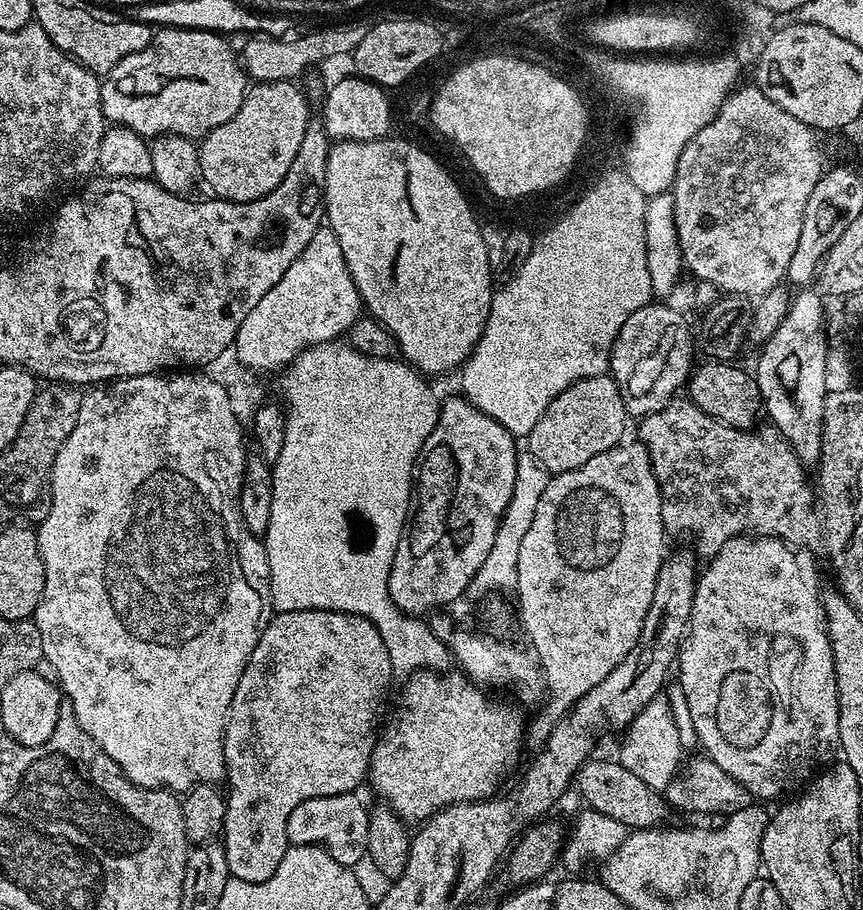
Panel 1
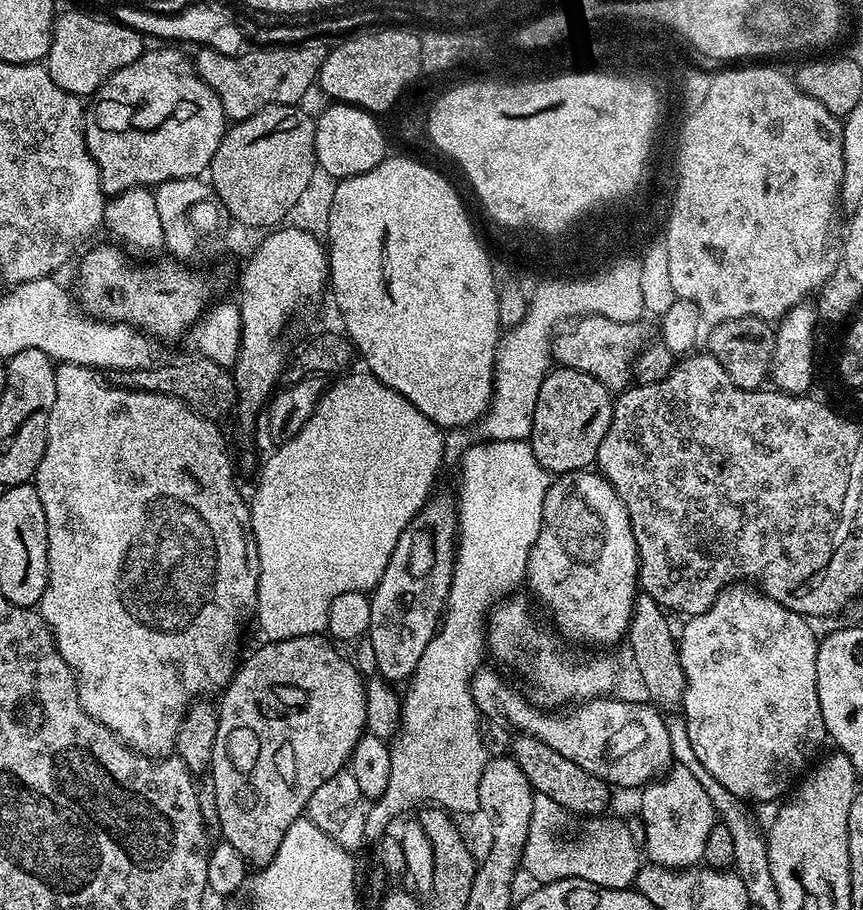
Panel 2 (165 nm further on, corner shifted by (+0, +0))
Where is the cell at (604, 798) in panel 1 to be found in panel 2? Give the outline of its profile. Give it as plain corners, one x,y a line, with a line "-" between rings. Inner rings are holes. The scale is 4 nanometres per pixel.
517,735
512,746
511,755
522,768
534,792
546,794
567,813
584,814
586,818
603,815
610,802
611,787
596,775
590,774
580,766
565,758
558,750
551,749
546,742
532,735

